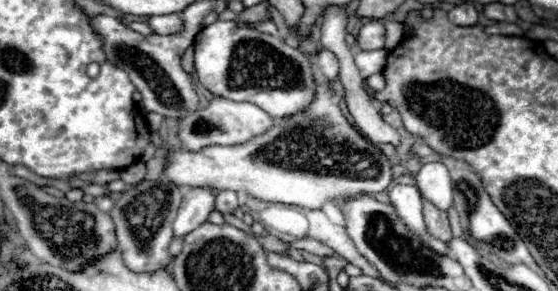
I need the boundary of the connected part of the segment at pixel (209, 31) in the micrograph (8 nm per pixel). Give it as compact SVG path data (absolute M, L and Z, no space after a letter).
M215 21L197 33L195 71L213 95L253 103L275 119L303 113L315 99L317 85L309 55L287 45L281 37L237 27L235 21Z

